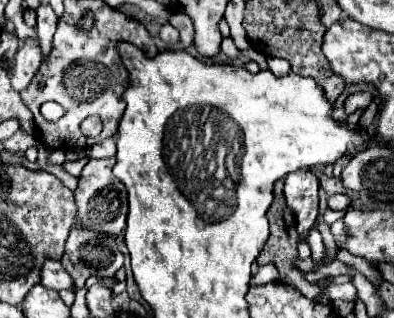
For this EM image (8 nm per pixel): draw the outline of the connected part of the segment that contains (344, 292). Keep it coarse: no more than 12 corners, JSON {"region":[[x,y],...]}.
{"region":[[352,282],[326,286],[320,298],[354,302],[356,288]]}

